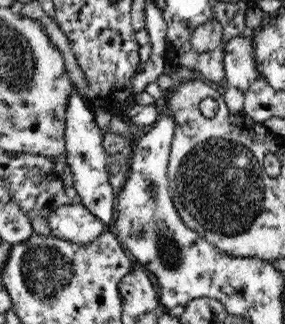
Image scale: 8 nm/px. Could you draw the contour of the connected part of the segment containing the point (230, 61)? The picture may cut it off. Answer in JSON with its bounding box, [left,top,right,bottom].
[218,34,260,95]

